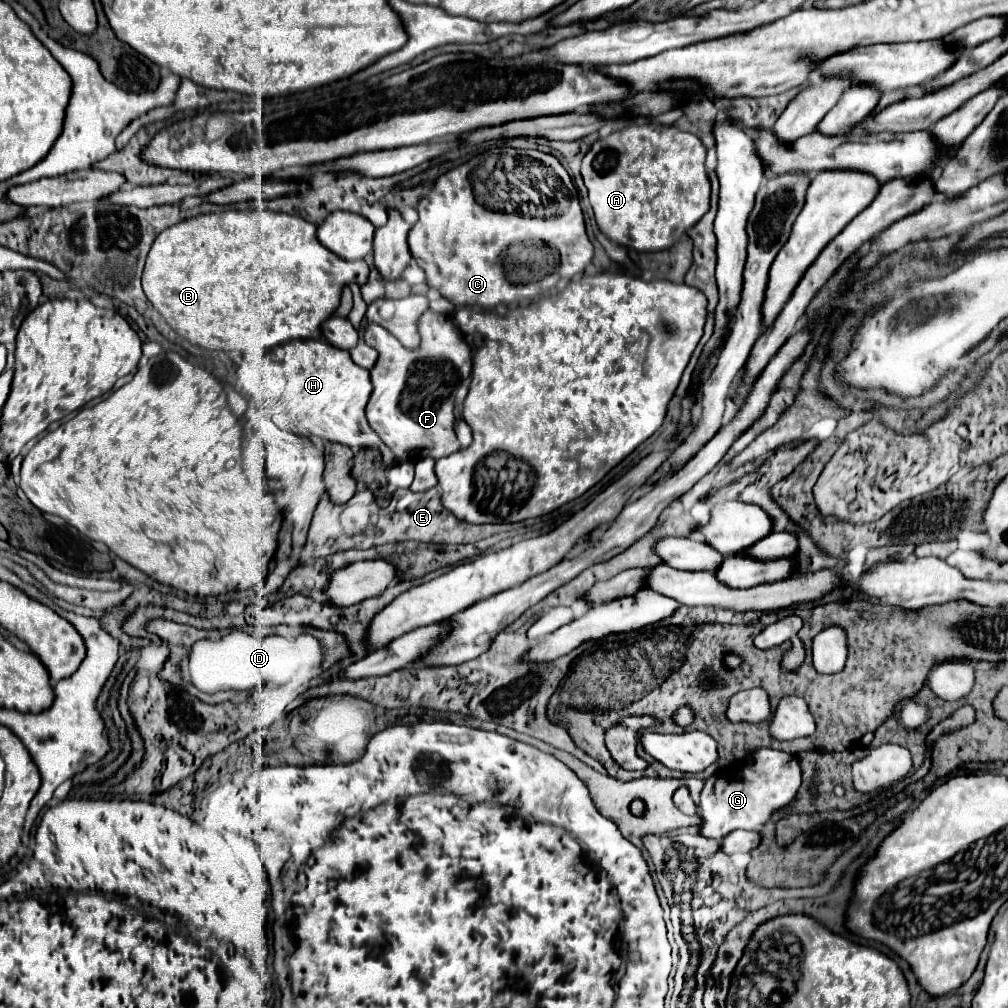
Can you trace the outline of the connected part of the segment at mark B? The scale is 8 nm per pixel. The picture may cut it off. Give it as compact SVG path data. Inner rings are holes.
M225 210L201 214L163 230L145 262L143 292L163 320L195 346L209 352L267 352L293 338L321 338L319 326L339 306L341 288L349 282L364 285L369 273L365 260L347 262L321 246L317 226L299 216L271 210Z

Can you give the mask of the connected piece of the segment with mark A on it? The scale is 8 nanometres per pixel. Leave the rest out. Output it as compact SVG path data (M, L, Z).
M653 120L651 122L633 122L605 138L599 138L591 148L589 152L585 154L583 158L583 164L581 164L581 176L583 176L583 182L589 190L589 200L591 200L591 206L593 206L593 212L595 212L595 220L599 224L599 230L609 236L613 242L625 246L625 248L633 248L637 252L659 252L659 250L667 250L671 248L693 224L697 224L697 220L701 220L701 216L709 210L709 194L711 194L711 184L709 184L709 178L705 174L705 146L701 144L701 140L691 134L691 132L681 132L679 128L675 126L659 126L659 128L653 128Z

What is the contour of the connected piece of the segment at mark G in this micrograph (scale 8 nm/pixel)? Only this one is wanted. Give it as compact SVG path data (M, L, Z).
M759 748L747 754L747 760L733 772L719 776L713 774L705 780L699 814L701 814L701 834L705 838L721 840L733 830L759 830L775 810L787 806L801 786L801 768L795 756L771 748Z

